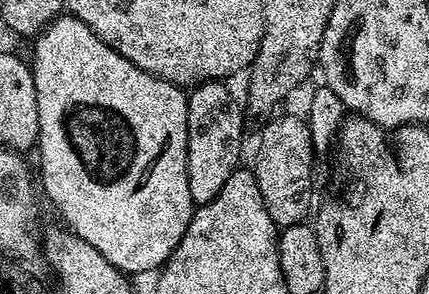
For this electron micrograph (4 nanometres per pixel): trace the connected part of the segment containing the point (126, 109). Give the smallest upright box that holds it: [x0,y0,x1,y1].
[31,16,195,276]

